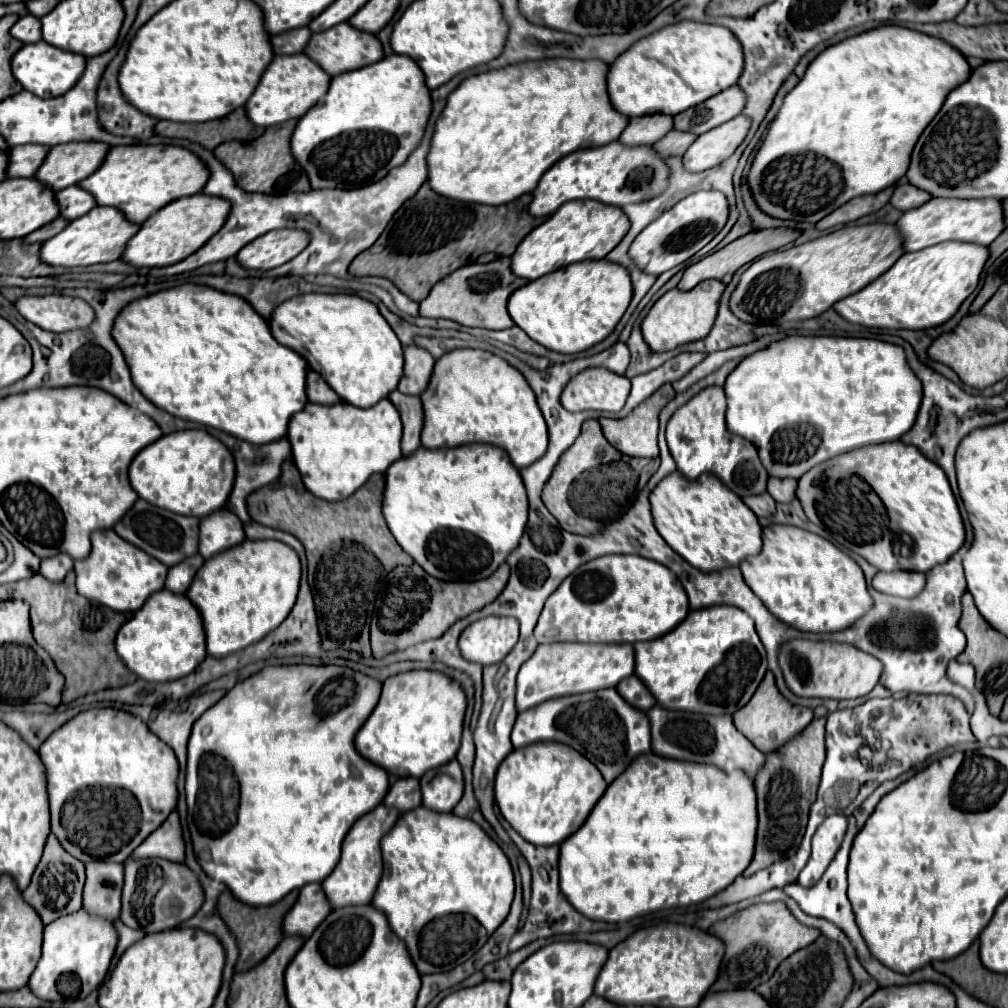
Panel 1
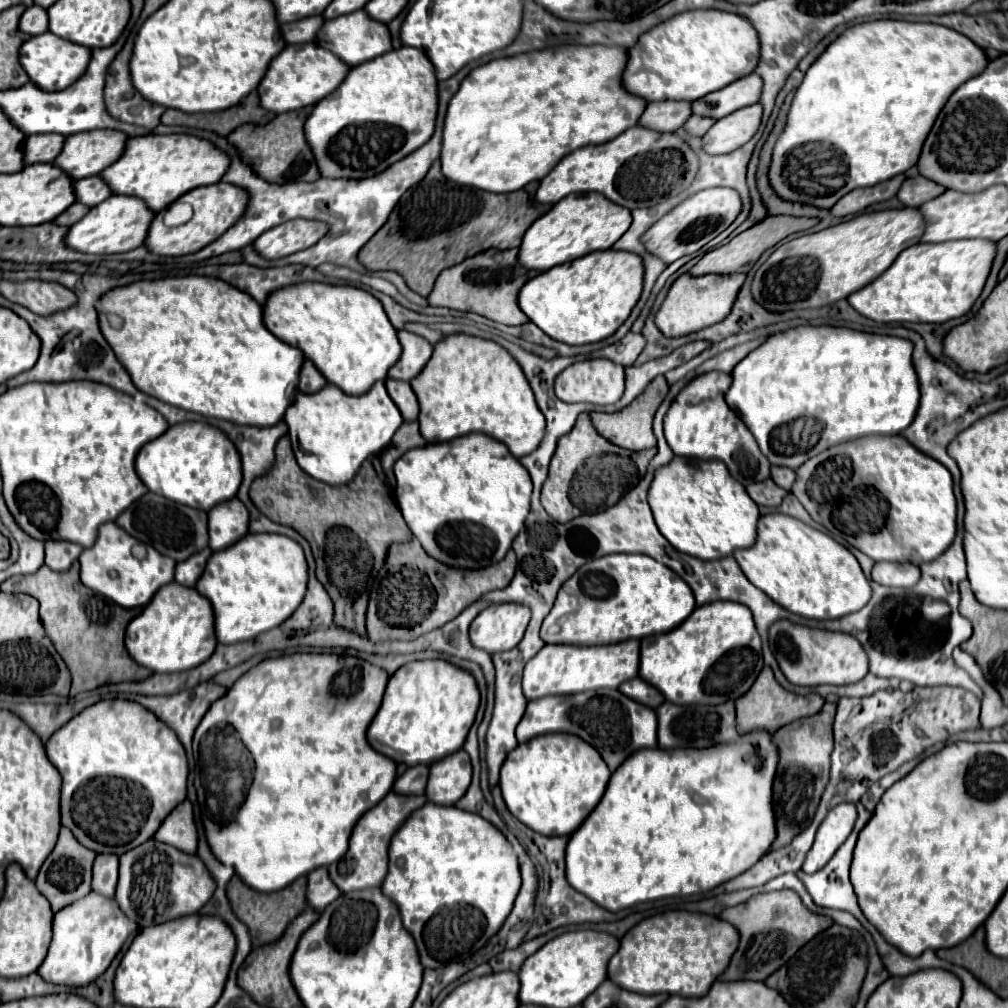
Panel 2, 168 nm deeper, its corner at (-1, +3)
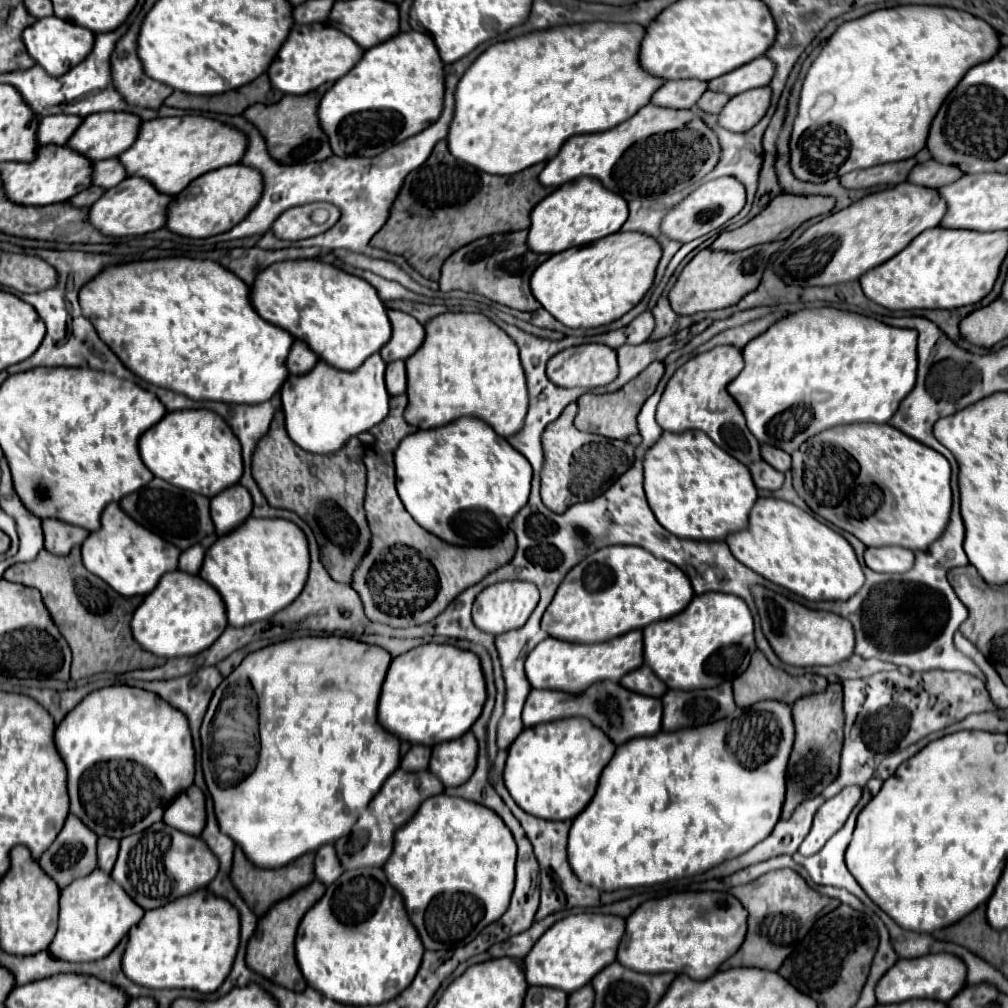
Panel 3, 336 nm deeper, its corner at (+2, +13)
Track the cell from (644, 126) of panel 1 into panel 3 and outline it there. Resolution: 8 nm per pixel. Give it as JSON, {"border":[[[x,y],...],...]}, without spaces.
{"border":[[[699,79],[667,81],[661,89],[655,91],[651,103],[659,103],[659,107],[691,109],[705,93],[705,89],[707,89],[707,81],[699,81]]]}

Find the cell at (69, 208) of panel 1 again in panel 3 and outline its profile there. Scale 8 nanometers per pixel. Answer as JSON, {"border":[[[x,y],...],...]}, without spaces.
{"border":[[[117,157],[93,163],[93,185],[111,189],[111,187],[119,185],[125,177],[127,177],[125,167],[121,165],[121,161]]]}

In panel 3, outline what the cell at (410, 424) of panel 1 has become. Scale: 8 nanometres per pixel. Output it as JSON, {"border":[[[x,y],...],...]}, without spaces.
{"border":[[[393,361],[393,363],[387,363],[385,385],[387,385],[389,395],[401,395],[401,393],[405,393],[405,389],[407,389],[405,361]]]}

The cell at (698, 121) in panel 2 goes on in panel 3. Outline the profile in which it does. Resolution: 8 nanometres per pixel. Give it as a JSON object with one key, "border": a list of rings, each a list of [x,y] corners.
{"border":[[[705,91],[697,105],[699,105],[703,111],[707,111],[707,113],[719,113],[719,111],[727,105],[727,101],[729,101],[729,99],[731,99],[731,97],[729,97],[727,93],[719,93],[719,91]]]}

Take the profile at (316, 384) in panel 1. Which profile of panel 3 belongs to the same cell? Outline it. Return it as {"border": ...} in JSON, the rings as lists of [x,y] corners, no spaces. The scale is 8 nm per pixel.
{"border":[[[301,339],[293,341],[293,347],[291,347],[289,357],[287,357],[287,369],[289,369],[289,373],[303,375],[309,369],[313,369],[317,361],[319,361],[319,357],[309,349],[309,345],[301,343]]]}

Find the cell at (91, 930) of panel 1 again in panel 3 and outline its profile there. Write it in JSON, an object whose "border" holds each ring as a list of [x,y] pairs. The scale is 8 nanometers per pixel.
{"border":[[[97,867],[97,871],[93,871],[93,875],[87,875],[85,879],[75,879],[69,887],[65,887],[61,891],[59,929],[57,929],[53,943],[49,945],[49,951],[57,959],[75,961],[75,963],[103,959],[117,947],[117,943],[127,935],[127,931],[143,919],[143,913],[145,911],[141,907],[137,907],[137,903],[133,903],[133,899],[129,899],[129,895],[123,891],[123,887],[119,883],[115,883],[111,875],[107,875],[105,871],[101,871]]]}

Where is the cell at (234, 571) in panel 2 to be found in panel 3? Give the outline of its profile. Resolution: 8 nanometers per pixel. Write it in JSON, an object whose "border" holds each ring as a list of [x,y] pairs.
{"border":[[[249,517],[227,535],[221,535],[207,549],[199,575],[221,593],[229,625],[245,627],[249,623],[269,619],[291,605],[307,581],[307,537],[293,521]]]}

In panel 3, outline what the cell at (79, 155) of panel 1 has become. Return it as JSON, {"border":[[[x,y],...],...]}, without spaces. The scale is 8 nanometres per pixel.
{"border":[[[97,113],[83,119],[69,147],[91,161],[117,157],[127,151],[139,133],[141,119],[133,113]]]}

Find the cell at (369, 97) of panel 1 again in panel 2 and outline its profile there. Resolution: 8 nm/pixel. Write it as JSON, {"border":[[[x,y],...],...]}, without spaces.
{"border":[[[400,47],[388,51],[372,61],[352,67],[346,79],[322,101],[316,103],[310,113],[304,133],[314,153],[318,171],[326,179],[366,179],[382,173],[402,157],[424,145],[434,133],[434,121],[438,111],[438,89],[436,89],[434,67],[420,49]]]}

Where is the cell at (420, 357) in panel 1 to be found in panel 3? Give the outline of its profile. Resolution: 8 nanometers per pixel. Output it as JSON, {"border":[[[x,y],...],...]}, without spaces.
{"border":[[[387,309],[387,315],[391,319],[393,333],[391,333],[391,339],[381,347],[381,357],[385,359],[385,363],[411,357],[425,339],[423,325],[415,317],[403,311]]]}

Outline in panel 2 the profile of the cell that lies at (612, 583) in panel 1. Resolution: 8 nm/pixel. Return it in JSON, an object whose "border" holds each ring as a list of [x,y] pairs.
{"border":[[[616,553],[584,563],[558,591],[540,637],[544,643],[604,645],[666,633],[694,611],[692,589],[666,565],[648,555]]]}

